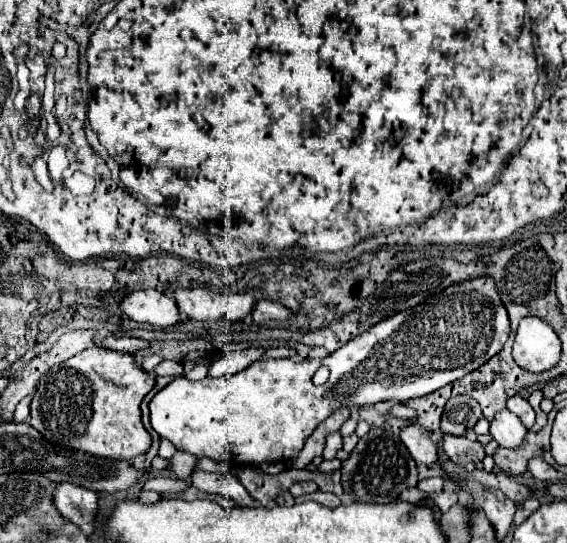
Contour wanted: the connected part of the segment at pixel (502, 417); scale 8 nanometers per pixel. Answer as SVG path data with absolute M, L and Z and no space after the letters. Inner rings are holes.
M503 410L495 414L495 420L491 422L491 436L499 446L509 450L519 448L525 440L525 434L527 434L527 428L513 412Z

